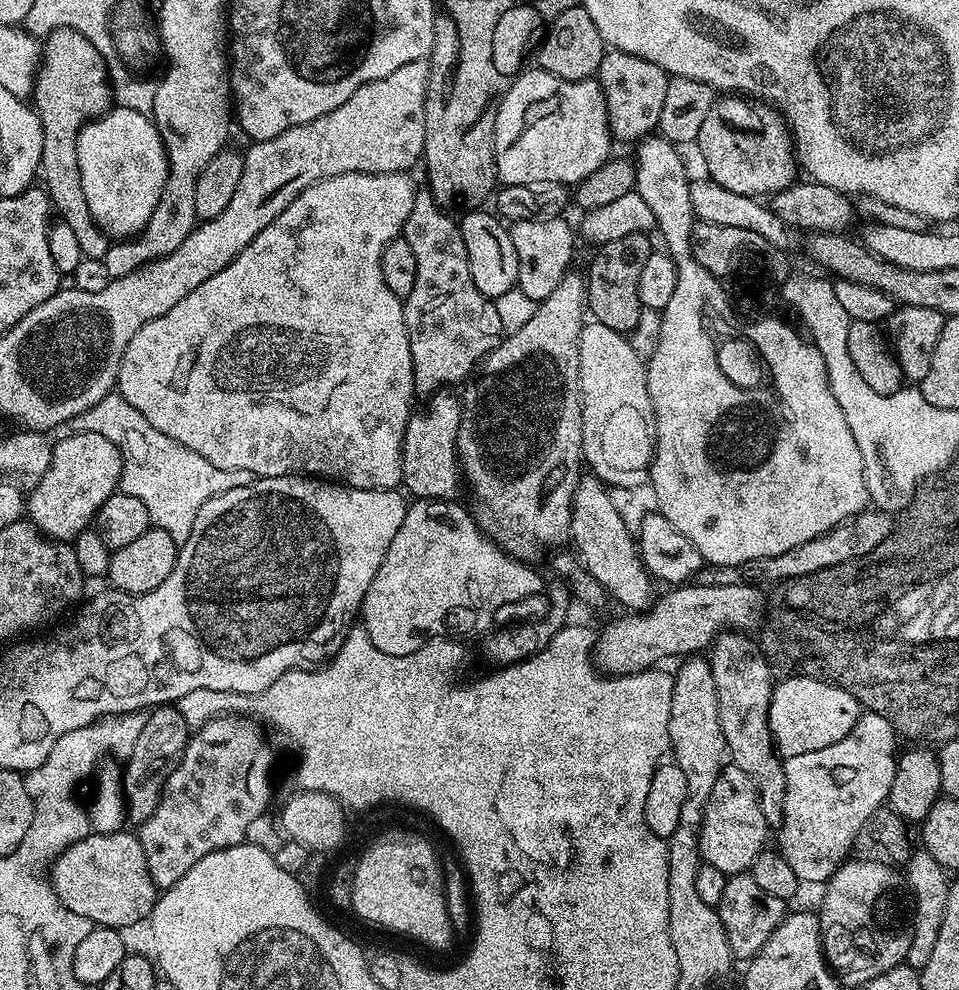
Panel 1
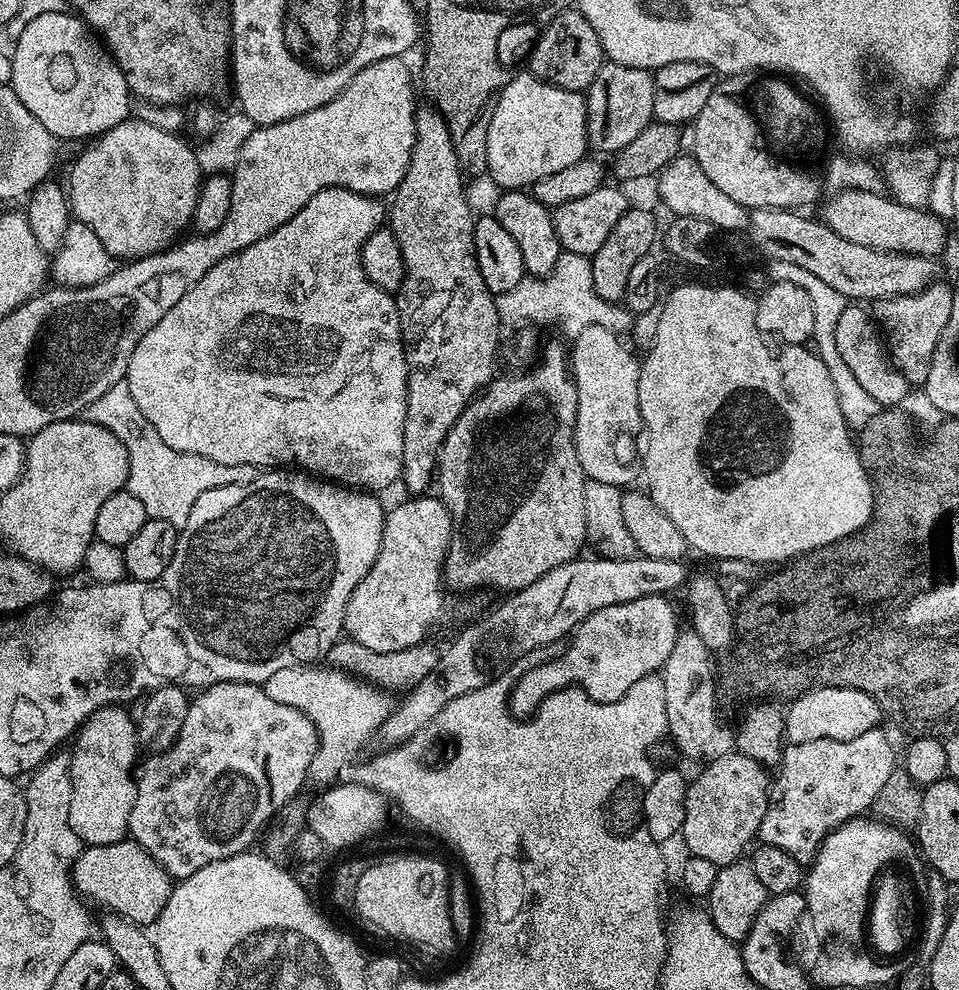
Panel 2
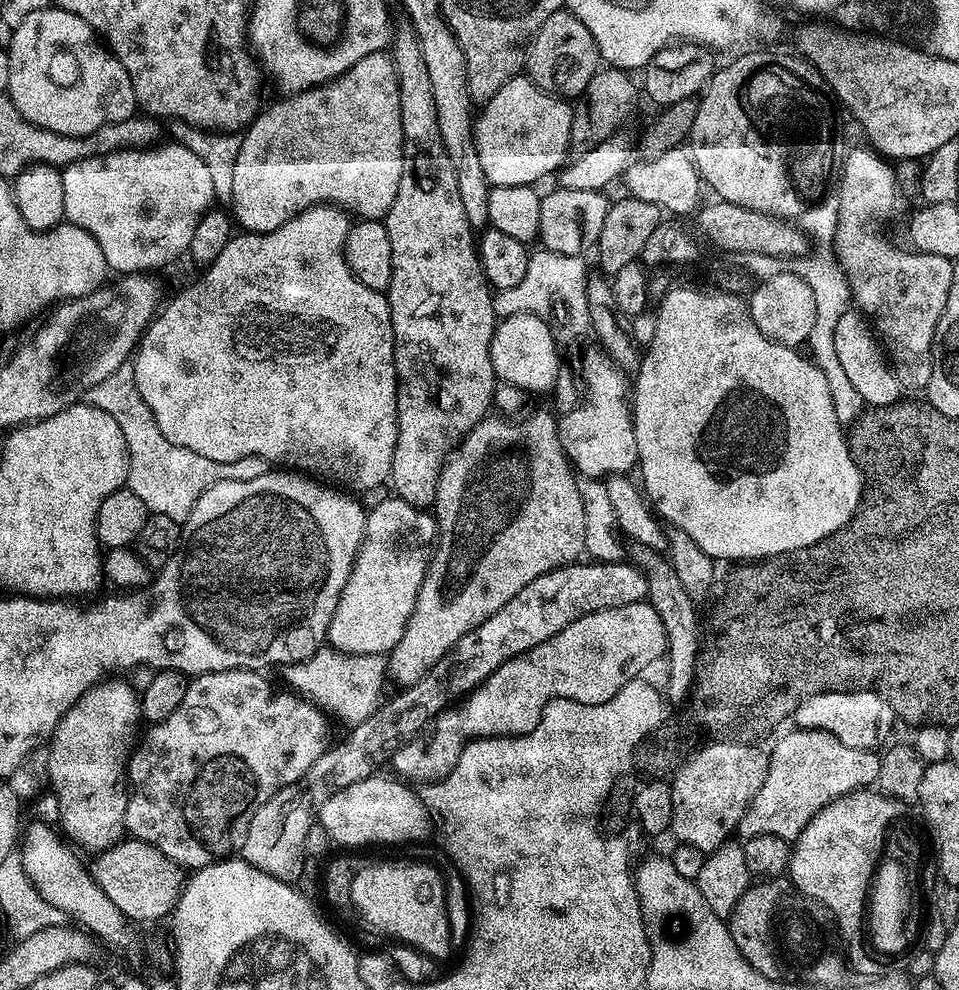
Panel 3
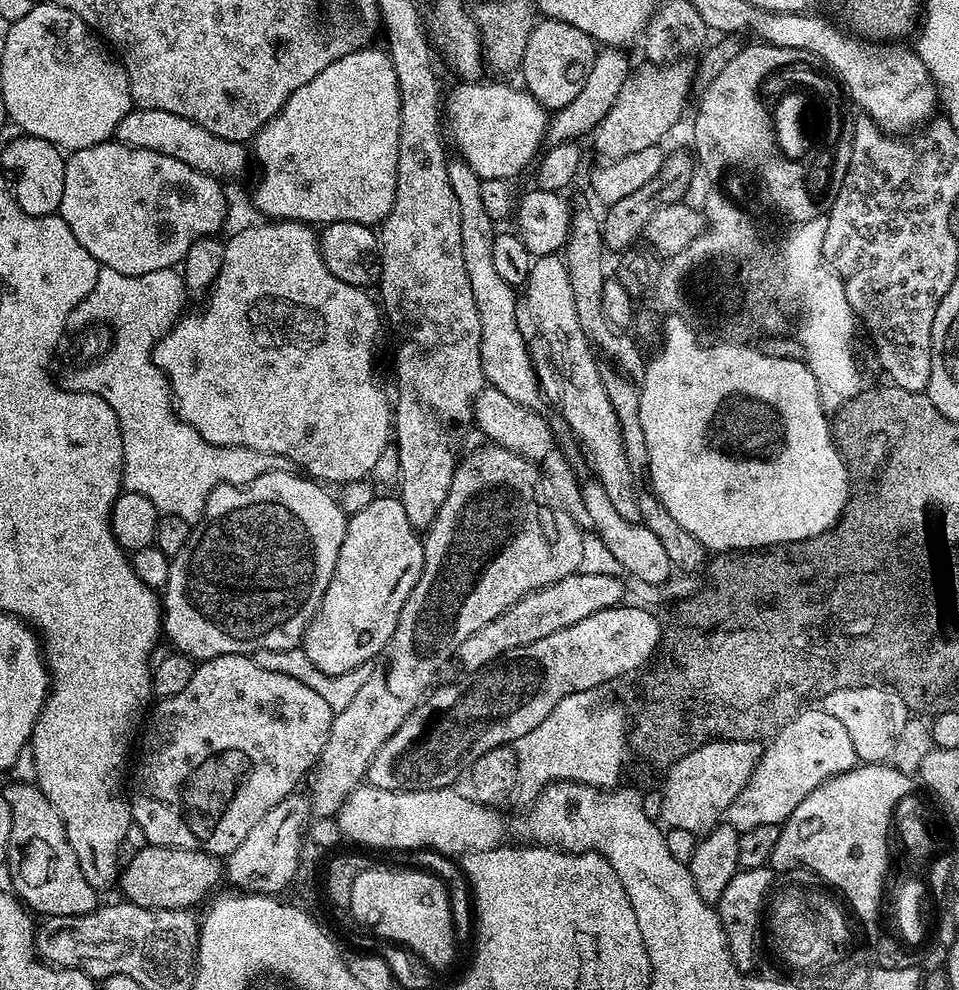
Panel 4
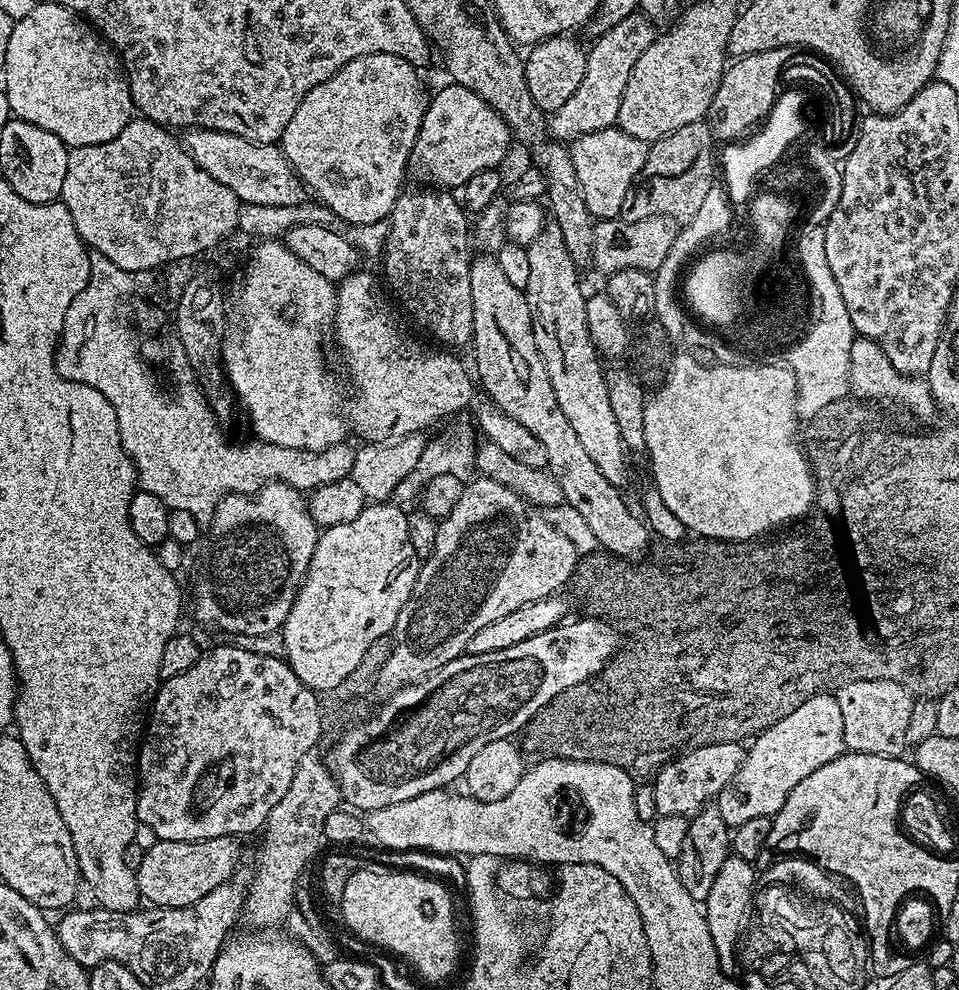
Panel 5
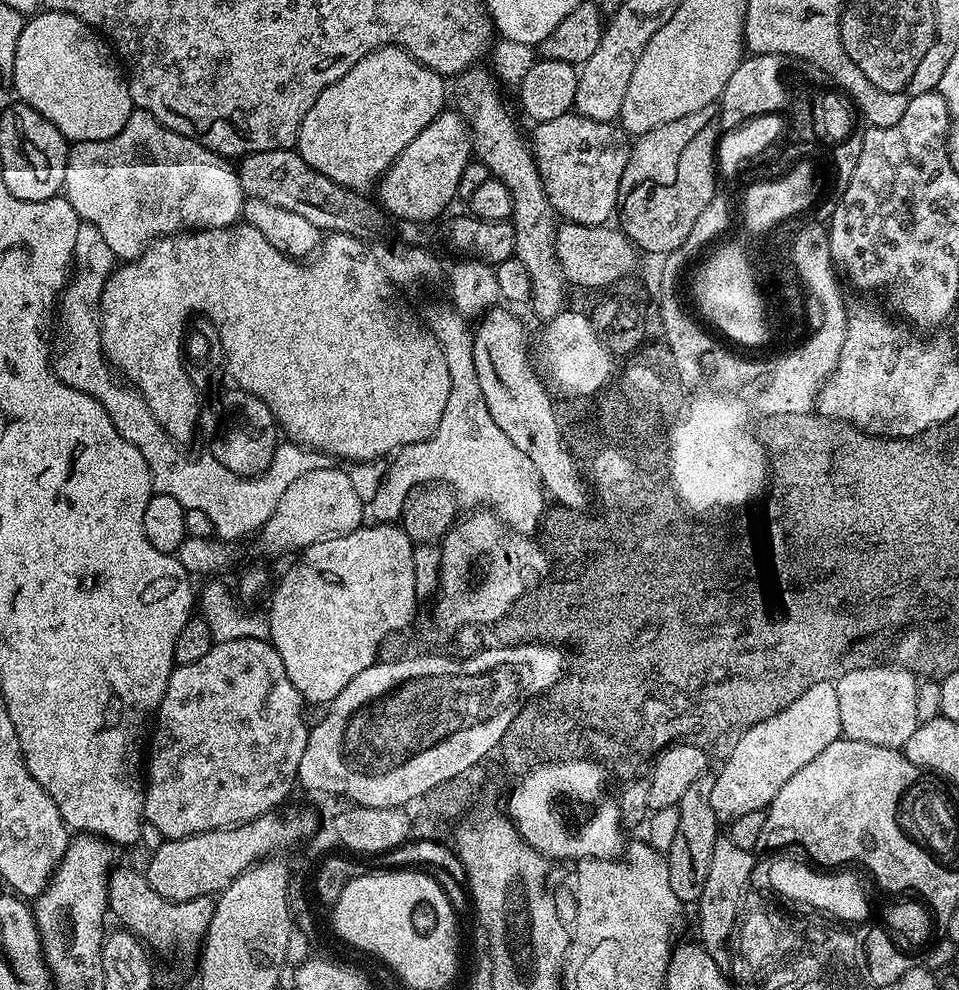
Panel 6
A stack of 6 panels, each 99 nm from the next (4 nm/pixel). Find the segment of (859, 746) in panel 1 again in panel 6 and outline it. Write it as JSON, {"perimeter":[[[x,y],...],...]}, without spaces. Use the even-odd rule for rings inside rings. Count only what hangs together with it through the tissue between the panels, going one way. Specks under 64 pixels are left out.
{"perimeter":[[[831,680],[818,682],[818,686],[810,686],[810,690],[806,690],[802,698],[794,698],[794,702],[786,706],[786,710],[750,726],[750,730],[746,730],[742,738],[738,738],[738,746],[734,746],[734,750],[723,757],[721,764],[724,765],[720,772],[715,773],[716,781],[714,790],[710,793],[710,803],[714,805],[717,821],[731,822],[742,818],[742,814],[764,812],[778,790],[782,790],[782,786],[786,786],[786,782],[790,782],[790,778],[794,778],[794,774],[798,774],[798,770],[802,770],[806,762],[814,762],[814,758],[818,758],[818,754],[822,754],[822,750],[826,750],[830,742],[841,739],[841,736],[838,694],[836,685]]]}

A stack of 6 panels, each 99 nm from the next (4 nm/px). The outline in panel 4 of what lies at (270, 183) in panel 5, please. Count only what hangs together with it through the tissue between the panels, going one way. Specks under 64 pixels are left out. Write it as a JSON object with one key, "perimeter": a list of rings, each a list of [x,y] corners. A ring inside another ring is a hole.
{"perimeter":[[[133,108],[116,127],[115,139],[132,148],[150,149],[156,153],[166,154],[167,157],[176,158],[192,169],[208,176],[215,176],[219,180],[239,179],[247,164],[250,164],[249,151],[247,154],[247,147],[241,141],[218,138],[197,123],[166,110]]]}

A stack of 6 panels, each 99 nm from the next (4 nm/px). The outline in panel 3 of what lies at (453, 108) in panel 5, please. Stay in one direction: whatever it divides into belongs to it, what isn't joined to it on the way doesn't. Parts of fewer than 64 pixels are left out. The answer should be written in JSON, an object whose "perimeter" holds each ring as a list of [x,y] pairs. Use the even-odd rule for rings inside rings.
{"perimeter":[[[521,74],[506,82],[506,86],[502,86],[502,90],[498,90],[481,108],[484,109],[481,112],[479,109],[474,120],[474,131],[478,159],[482,161],[482,170],[486,170],[489,185],[535,185],[536,180],[542,179],[547,172],[555,173],[565,163],[564,158],[569,157],[573,105],[567,99],[544,92],[527,75]]]}

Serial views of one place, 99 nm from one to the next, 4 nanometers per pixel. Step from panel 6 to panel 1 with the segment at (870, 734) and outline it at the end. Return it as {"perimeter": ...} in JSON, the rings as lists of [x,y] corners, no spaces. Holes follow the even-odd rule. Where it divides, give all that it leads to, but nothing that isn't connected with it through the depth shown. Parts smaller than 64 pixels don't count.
{"perimeter":[[[795,675],[786,677],[781,684],[779,681],[773,687],[768,711],[768,725],[772,741],[776,744],[777,753],[784,758],[806,754],[810,750],[822,750],[822,746],[834,746],[834,742],[842,742],[842,738],[846,738],[846,734],[850,734],[854,730],[854,726],[862,715],[860,703],[850,694],[846,694],[846,690],[816,680],[813,676]]]}

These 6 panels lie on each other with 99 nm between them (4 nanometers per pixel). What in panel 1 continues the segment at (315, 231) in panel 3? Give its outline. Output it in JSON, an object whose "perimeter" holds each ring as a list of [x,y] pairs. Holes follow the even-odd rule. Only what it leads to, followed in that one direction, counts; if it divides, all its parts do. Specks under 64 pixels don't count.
{"perimeter":[[[347,172],[330,178],[322,178],[310,186],[306,186],[306,190],[302,190],[302,194],[298,198],[294,198],[294,202],[290,206],[286,206],[286,210],[282,210],[282,214],[278,214],[278,218],[274,218],[274,222],[270,222],[270,226],[266,226],[266,230],[262,230],[262,234],[258,234],[258,238],[254,238],[254,242],[250,242],[250,246],[246,246],[246,250],[239,252],[225,268],[218,270],[218,274],[214,274],[214,278],[206,278],[206,282],[202,282],[202,286],[198,286],[198,290],[190,290],[190,294],[186,294],[186,298],[182,298],[182,302],[178,302],[178,306],[166,310],[166,314],[162,314],[162,318],[154,318],[154,322],[146,322],[146,326],[142,326],[142,330],[138,330],[138,334],[134,334],[134,338],[130,338],[130,346],[126,346],[120,363],[118,395],[126,398],[126,402],[130,402],[130,406],[134,406],[134,410],[138,410],[138,414],[145,416],[150,422],[150,426],[154,426],[154,430],[162,430],[162,434],[174,438],[174,442],[178,442],[198,454],[202,454],[202,458],[206,458],[206,462],[214,462],[214,466],[218,466],[222,470],[250,470],[253,477],[256,478],[307,474],[312,478],[327,478],[332,482],[347,484],[350,488],[395,489],[401,483],[402,442],[408,418],[414,411],[412,396],[414,397],[416,387],[414,386],[414,366],[410,358],[410,342],[404,321],[404,305],[401,297],[396,296],[394,290],[390,290],[390,286],[386,286],[386,278],[382,278],[382,254],[384,247],[403,233],[406,218],[410,218],[410,210],[414,206],[414,198],[418,191],[418,185],[410,177],[408,172]]]}

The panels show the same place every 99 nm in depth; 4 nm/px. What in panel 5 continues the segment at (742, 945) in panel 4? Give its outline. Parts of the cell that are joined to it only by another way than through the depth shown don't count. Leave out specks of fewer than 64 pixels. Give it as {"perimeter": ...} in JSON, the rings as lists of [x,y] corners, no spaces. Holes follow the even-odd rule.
{"perimeter":[[[729,854],[726,862],[722,862],[722,870],[714,874],[714,886],[710,886],[710,894],[702,904],[710,939],[714,942],[714,950],[718,950],[720,969],[729,974],[737,971],[742,933],[750,920],[752,898],[758,892],[758,872],[752,868],[755,868],[753,861]]]}

